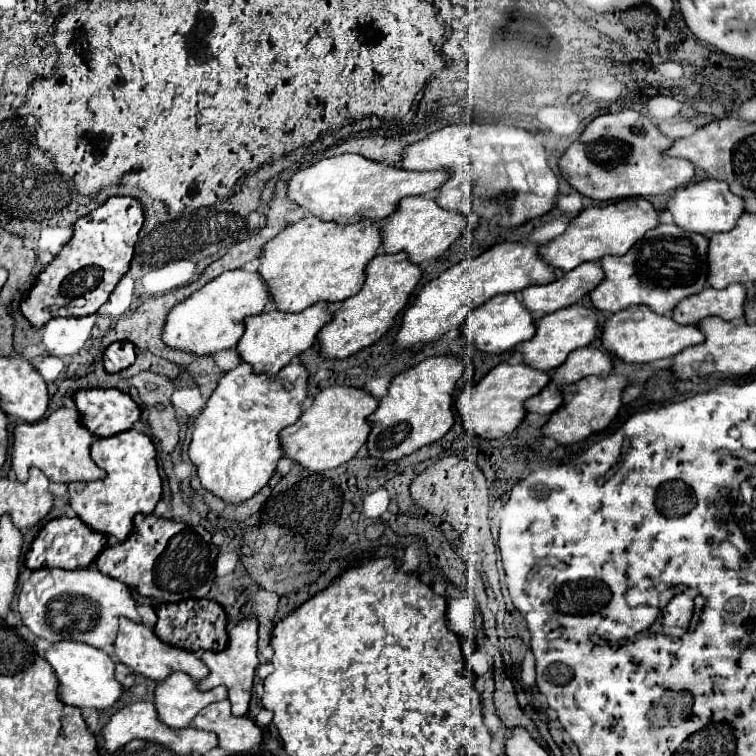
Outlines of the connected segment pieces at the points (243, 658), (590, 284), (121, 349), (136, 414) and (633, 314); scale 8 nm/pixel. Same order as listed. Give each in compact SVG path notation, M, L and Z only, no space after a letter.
M247 618L235 624L235 628L229 630L229 646L223 652L203 652L201 660L207 664L211 674L199 682L199 690L211 690L219 684L225 684L229 688L229 702L233 706L235 716L243 716L249 710L251 694L253 694L253 676L259 666L257 658L257 620Z
M585 262L551 284L531 286L523 290L521 296L523 296L523 304L531 312L551 314L555 310L561 310L579 302L585 294L589 294L595 286L599 286L599 282L603 282L601 264Z
M115 342L103 354L103 364L107 372L121 372L129 368L135 360L135 346L131 342Z
M115 388L79 390L73 400L81 412L83 424L97 438L127 432L141 418L141 408L131 400L131 396Z
M631 306L623 312L613 314L605 322L601 340L603 340L603 346L609 352L617 354L623 362L645 364L645 362L655 362L655 360L675 356L689 346L701 344L705 340L705 336L697 326L681 326L671 316L659 316L647 306Z

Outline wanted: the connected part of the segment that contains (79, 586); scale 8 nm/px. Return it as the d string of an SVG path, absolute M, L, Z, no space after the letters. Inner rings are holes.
M93 564L81 570L35 570L21 584L17 604L23 624L49 644L59 640L75 640L95 648L105 648L115 644L121 616L141 622L137 602L131 598L131 592L127 592L127 586L101 574Z

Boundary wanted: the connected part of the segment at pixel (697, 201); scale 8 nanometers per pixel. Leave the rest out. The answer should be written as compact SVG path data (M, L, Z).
M701 180L695 184L689 184L685 188L679 188L667 202L667 210L673 214L673 220L677 226L681 226L683 230L689 232L697 232L697 234L705 234L711 236L715 232L729 232L735 228L737 220L743 216L745 212L745 200L731 194L727 182L721 180Z

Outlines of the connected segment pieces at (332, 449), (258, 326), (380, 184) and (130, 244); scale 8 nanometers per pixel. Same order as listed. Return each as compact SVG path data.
M355 386L323 388L315 396L313 404L301 414L301 418L293 426L281 430L279 440L283 444L285 456L289 456L297 464L313 472L331 470L349 462L369 438L371 424L367 422L367 416L377 408L377 404L379 400L369 392L365 392L363 388Z
M315 302L303 312L281 312L271 310L257 316L245 318L245 334L237 344L239 356L253 366L253 370L259 374L275 376L281 368L285 368L293 358L297 358L301 352L309 350L317 342L317 334L321 328L333 318L333 310L329 302Z
M341 154L295 172L289 180L287 196L297 206L307 208L311 216L333 220L337 224L351 224L361 218L383 220L393 214L401 198L435 192L445 180L449 180L449 170L411 172L399 166L387 166L383 162L369 160L359 154Z
M113 196L91 214L79 218L69 244L65 244L59 256L39 274L37 284L21 302L23 316L39 328L51 318L95 314L129 270L143 220L145 214L141 202L129 196Z

